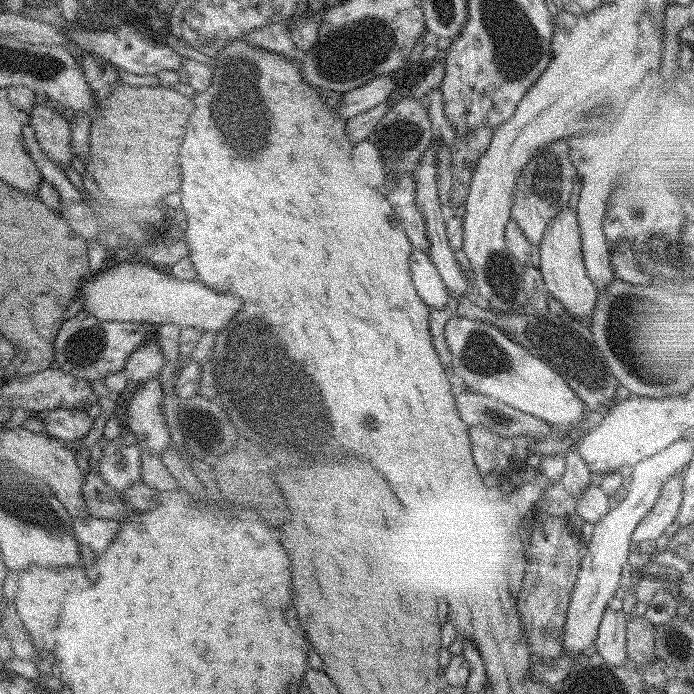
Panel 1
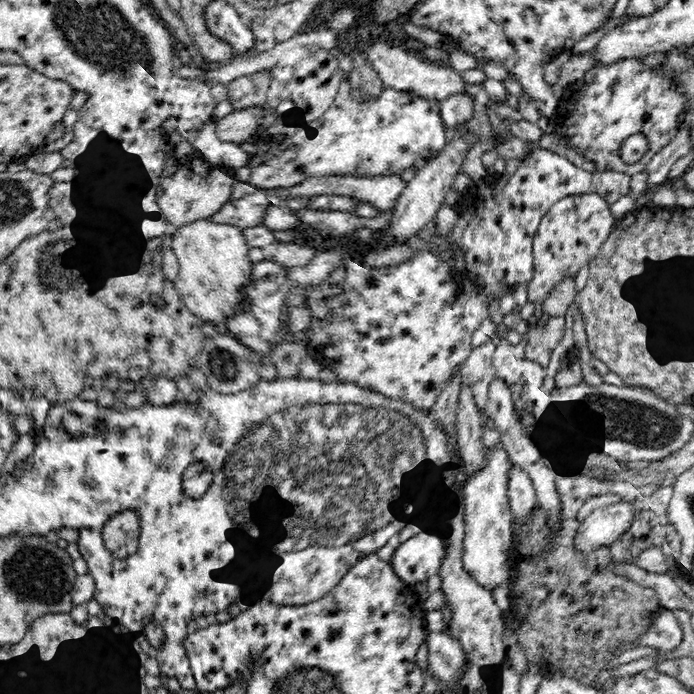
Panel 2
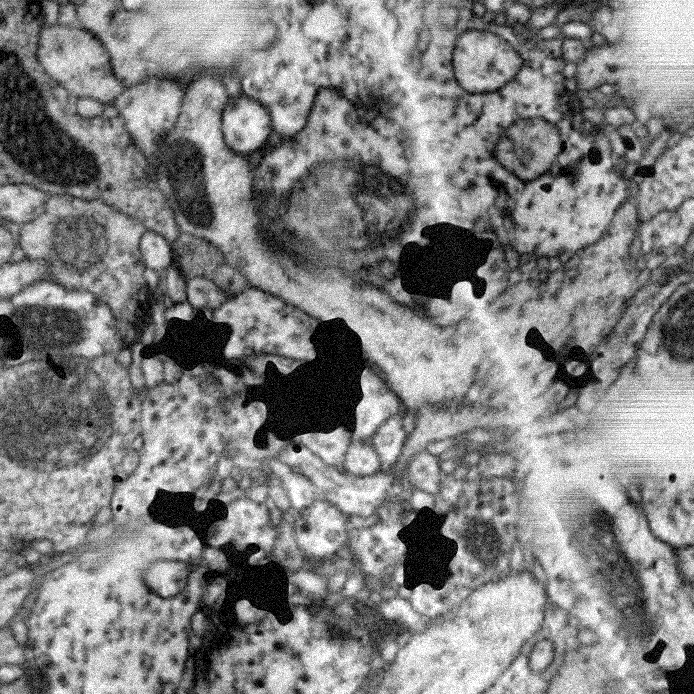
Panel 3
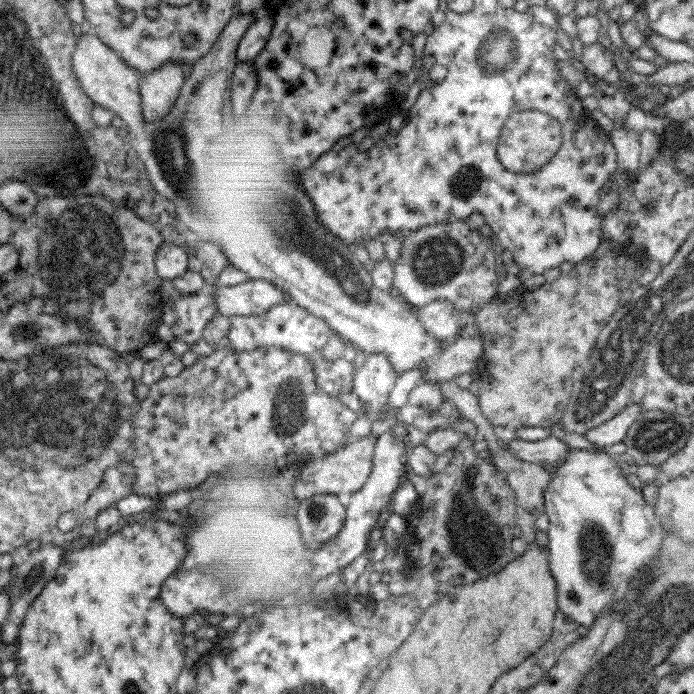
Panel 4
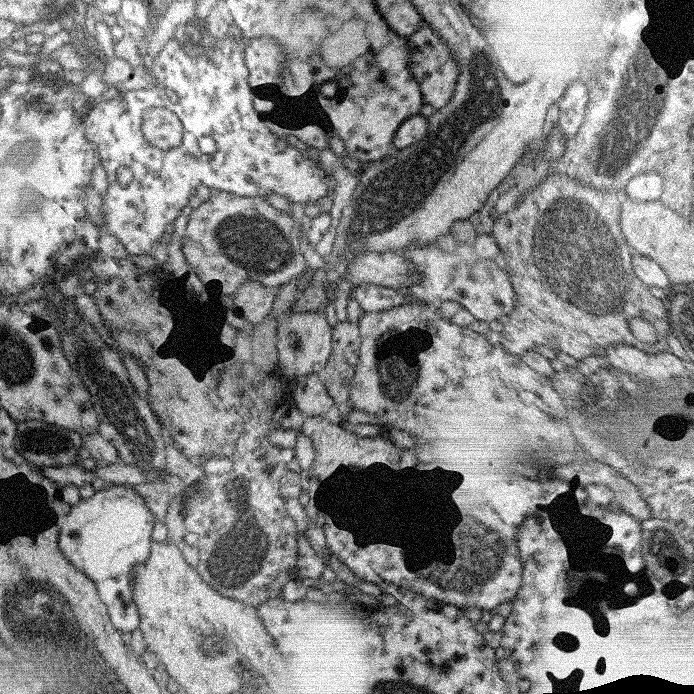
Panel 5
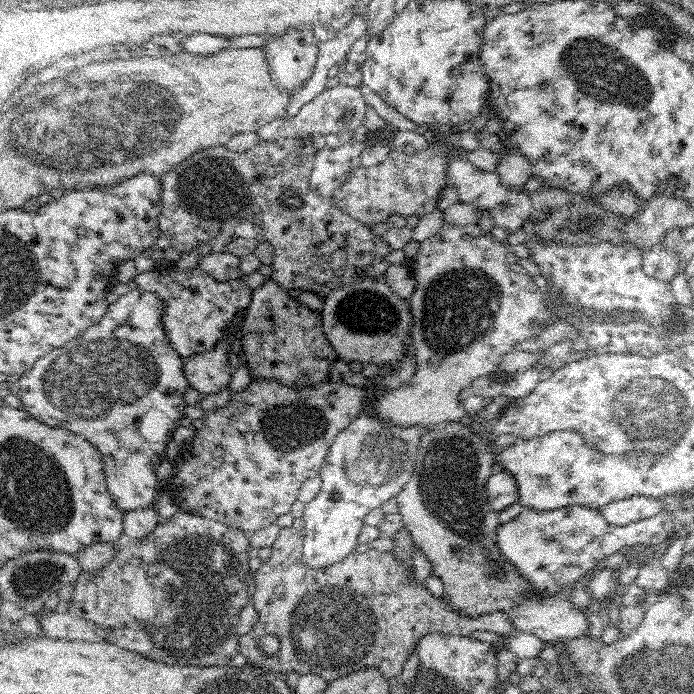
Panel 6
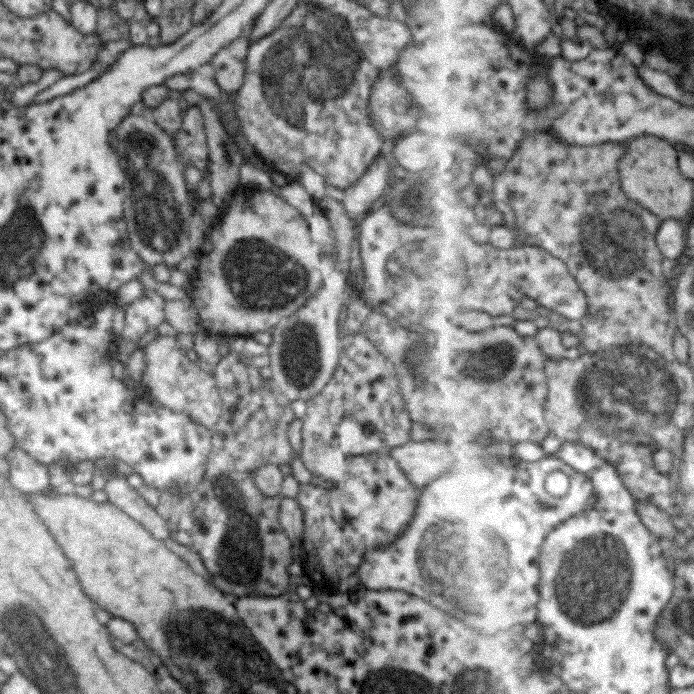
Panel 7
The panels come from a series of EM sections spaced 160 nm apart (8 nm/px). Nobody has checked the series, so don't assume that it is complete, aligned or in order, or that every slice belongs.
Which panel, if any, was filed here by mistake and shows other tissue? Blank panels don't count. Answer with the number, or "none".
1

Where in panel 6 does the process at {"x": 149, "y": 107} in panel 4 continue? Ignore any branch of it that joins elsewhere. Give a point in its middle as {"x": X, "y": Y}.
{"x": 550, "y": 619}

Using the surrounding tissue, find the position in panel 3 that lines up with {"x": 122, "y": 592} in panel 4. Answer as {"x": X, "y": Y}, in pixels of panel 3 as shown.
{"x": 123, "y": 583}

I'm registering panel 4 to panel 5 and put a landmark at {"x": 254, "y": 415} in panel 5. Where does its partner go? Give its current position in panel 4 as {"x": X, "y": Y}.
{"x": 442, "y": 419}

